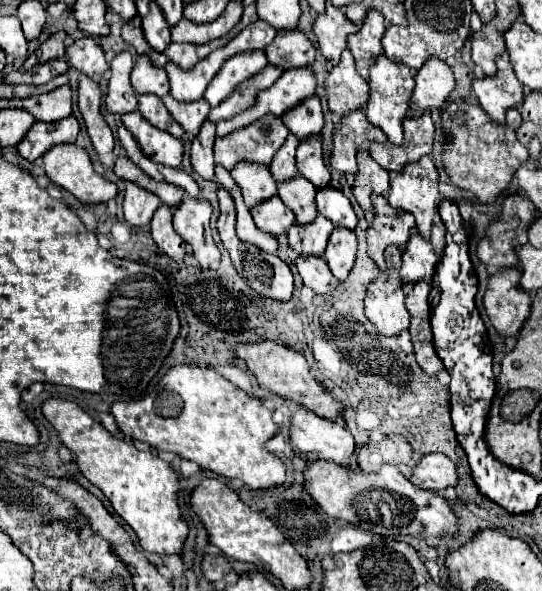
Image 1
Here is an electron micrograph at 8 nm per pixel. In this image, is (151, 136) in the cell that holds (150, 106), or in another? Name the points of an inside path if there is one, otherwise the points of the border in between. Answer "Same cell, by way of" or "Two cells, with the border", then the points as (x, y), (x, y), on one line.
Two cells, with the border (137, 110), (151, 125), (154, 125), (157, 129), (167, 131), (173, 137), (181, 140)

